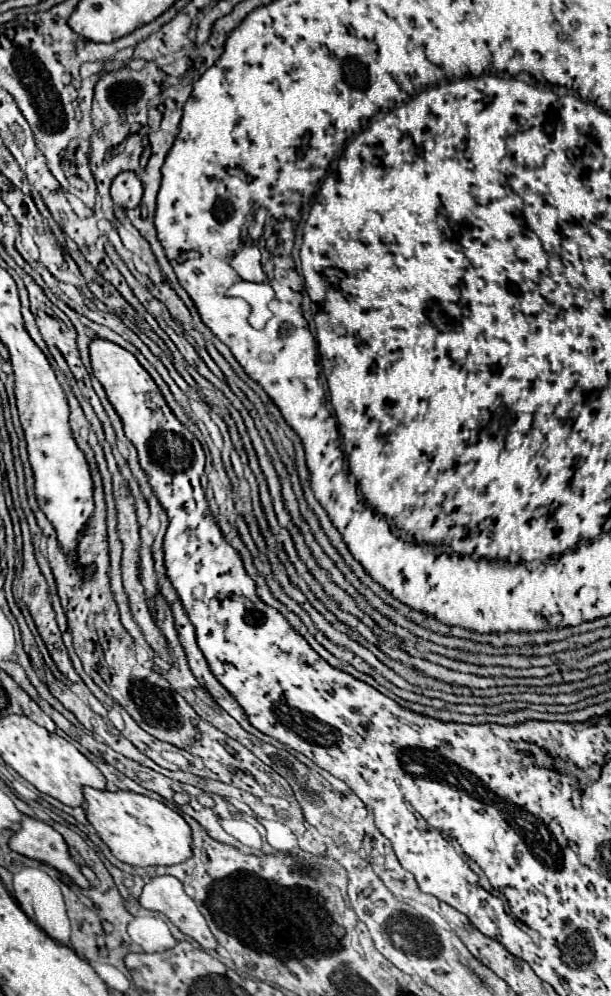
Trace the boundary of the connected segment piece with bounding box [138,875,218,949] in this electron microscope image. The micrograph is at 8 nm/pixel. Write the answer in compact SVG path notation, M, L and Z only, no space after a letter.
M154 877L150 883L144 885L138 901L144 909L164 913L182 933L196 939L204 949L216 949L216 937L208 929L206 919L198 911L194 899L186 895L184 885L176 877Z

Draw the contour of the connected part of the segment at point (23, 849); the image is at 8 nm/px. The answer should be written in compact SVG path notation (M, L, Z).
M24 817L20 821L20 829L10 837L8 845L10 845L10 849L14 849L20 855L38 859L38 861L48 863L54 869L66 873L82 889L90 887L90 883L82 875L80 867L72 861L72 857L68 853L68 845L64 843L62 835L58 831L54 831L50 825L46 825L44 821Z

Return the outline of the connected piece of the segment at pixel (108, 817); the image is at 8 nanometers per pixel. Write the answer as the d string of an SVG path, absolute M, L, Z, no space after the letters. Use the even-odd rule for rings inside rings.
M92 787L82 789L86 799L86 819L96 829L98 837L110 847L112 855L120 861L150 867L174 865L192 857L192 831L184 817L170 809L166 803L134 791L98 791Z

